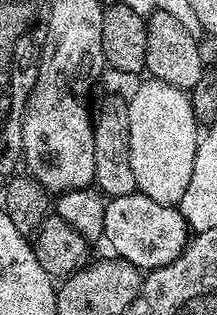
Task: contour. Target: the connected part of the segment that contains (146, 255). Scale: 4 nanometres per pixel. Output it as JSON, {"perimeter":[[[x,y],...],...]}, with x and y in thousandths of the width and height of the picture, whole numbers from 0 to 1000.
{"perimeter":[[[631,606],[590,622],[512,625],[484,644],[475,771],[498,771],[548,822],[599,832],[627,851],[696,857],[802,832],[871,759],[876,727],[825,657],[710,641]]]}

